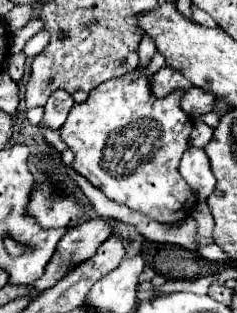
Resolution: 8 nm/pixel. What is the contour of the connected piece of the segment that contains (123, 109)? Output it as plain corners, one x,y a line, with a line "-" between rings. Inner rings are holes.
135,70
99,84
89,98
81,104
75,104
61,128
63,142
75,152
73,168
83,174
93,186
97,186
109,200
117,204
125,204
133,212
141,212
149,216
149,220
161,224
173,224
191,214
195,206
195,196
185,178
179,174
179,160
183,152
189,148
189,134
193,122
189,124
189,116
179,106
183,90
173,92
161,100
151,96
149,78
139,76

